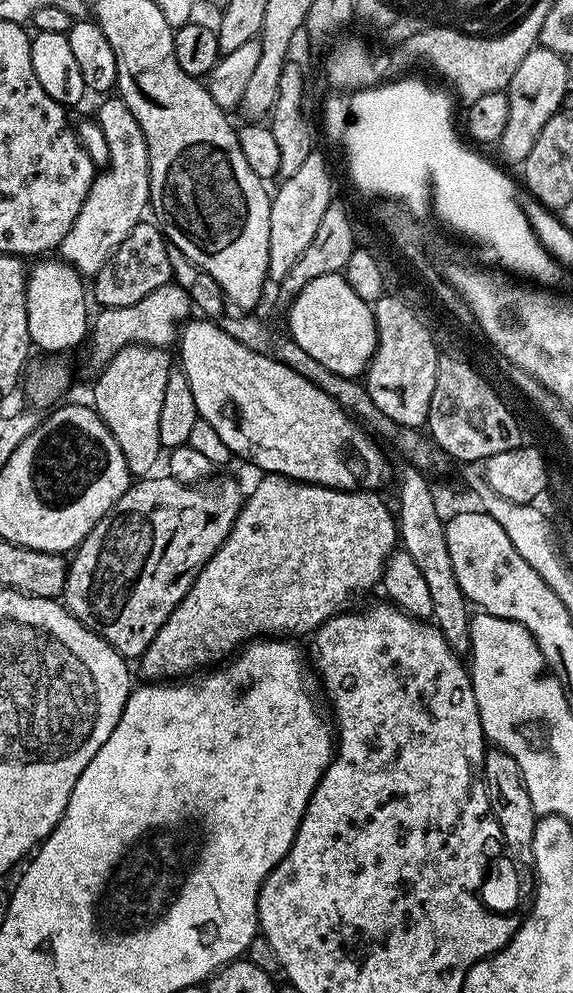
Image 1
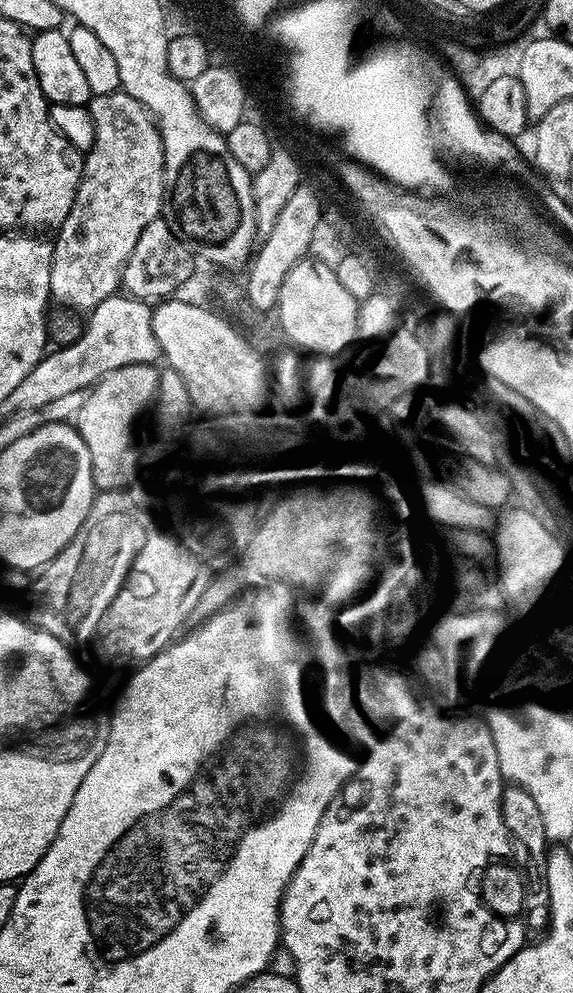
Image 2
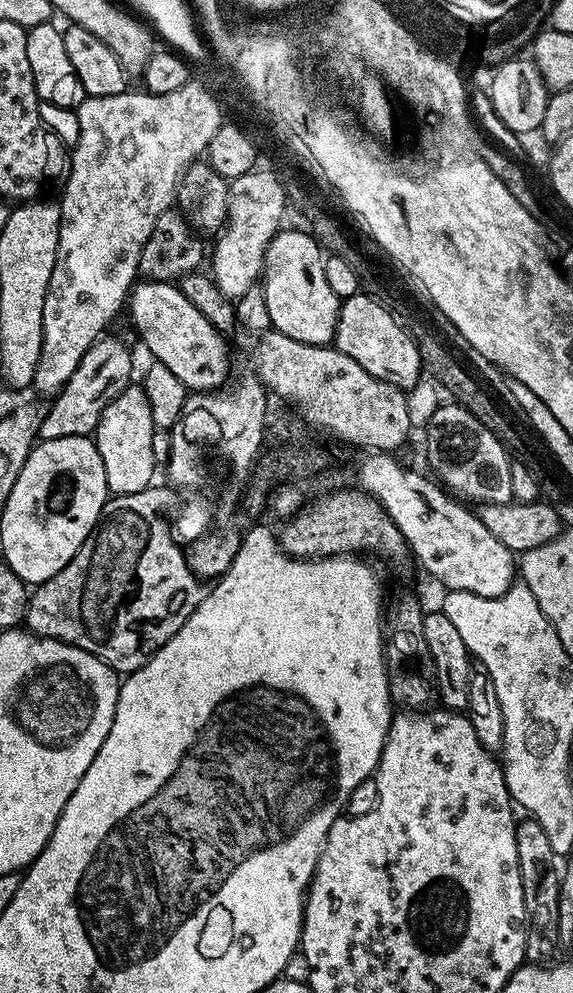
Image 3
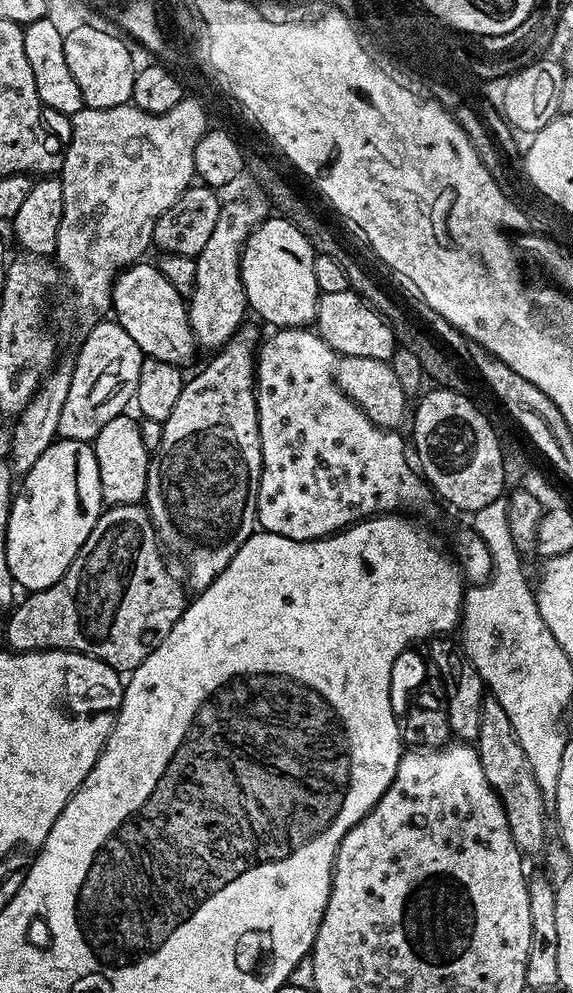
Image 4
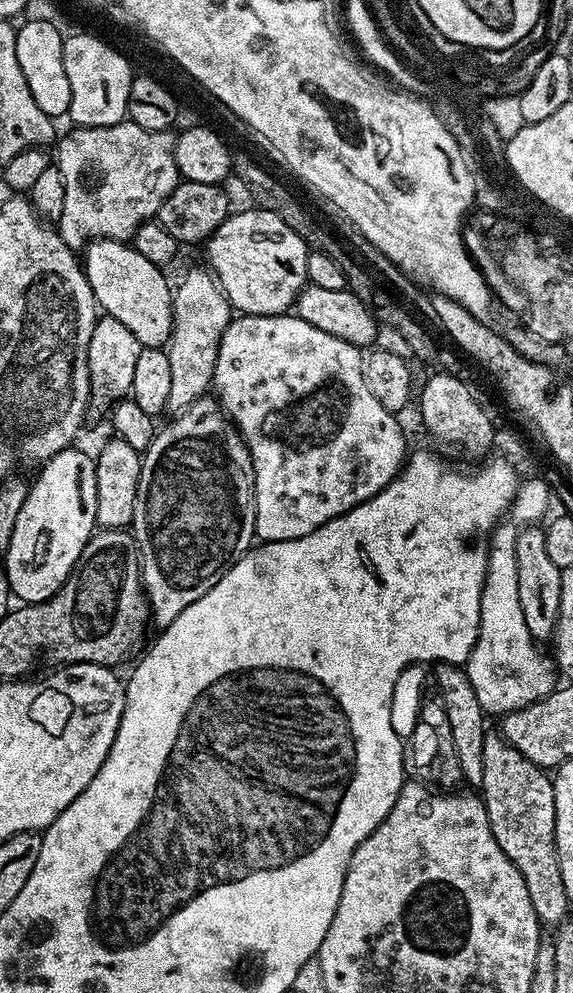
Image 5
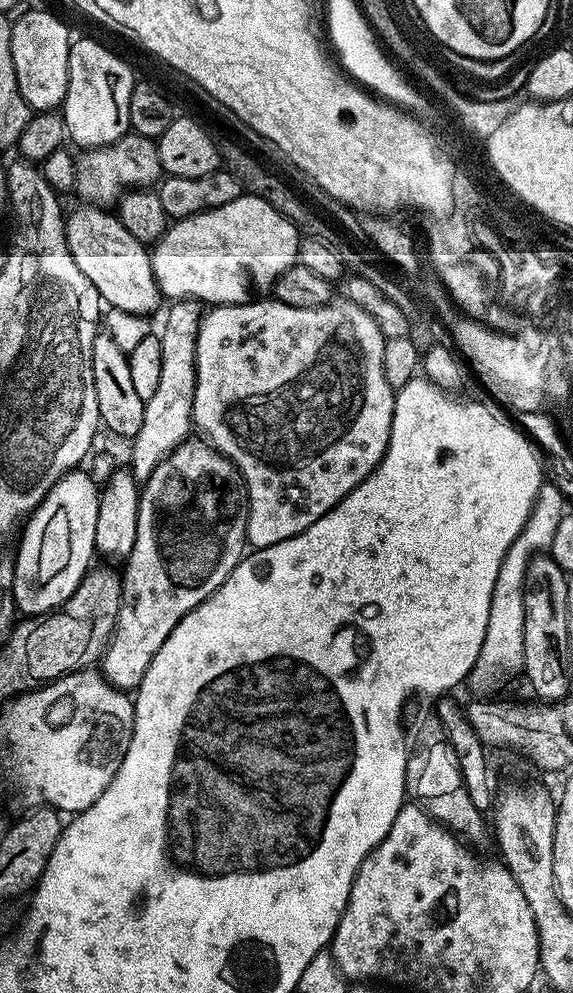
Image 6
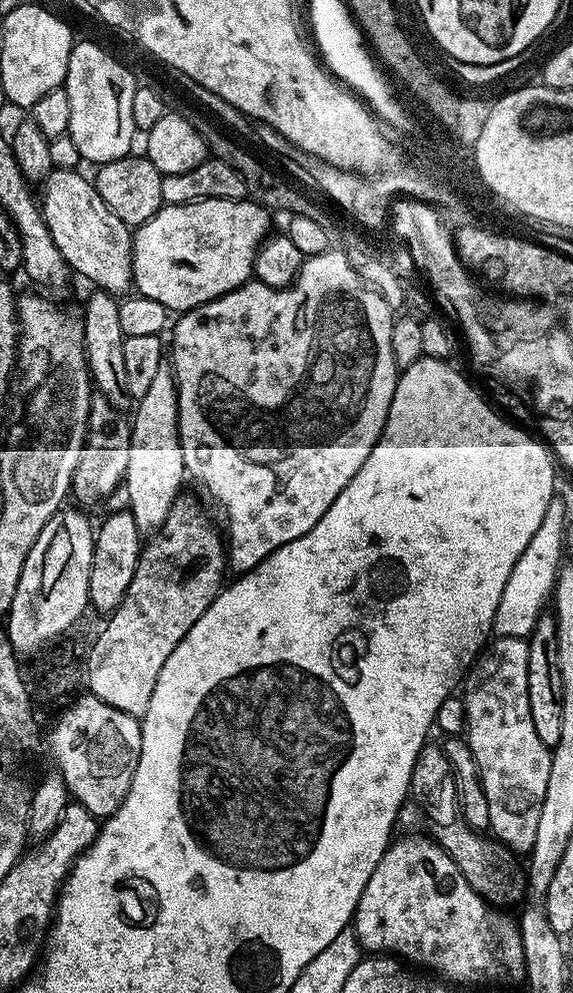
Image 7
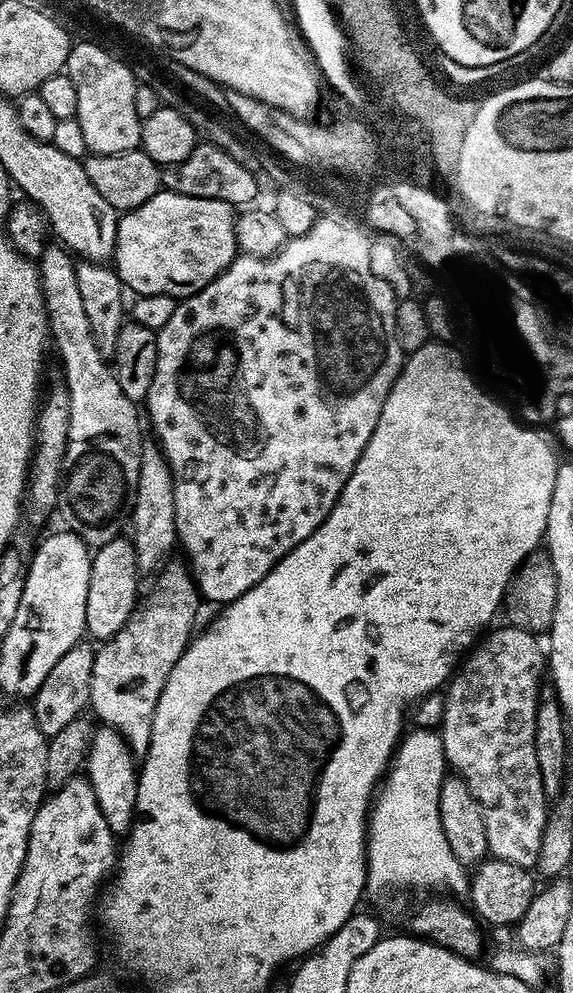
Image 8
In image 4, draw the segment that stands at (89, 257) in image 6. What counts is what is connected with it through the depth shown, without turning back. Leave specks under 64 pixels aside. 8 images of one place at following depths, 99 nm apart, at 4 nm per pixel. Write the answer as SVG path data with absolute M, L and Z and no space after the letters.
M137 262L116 277L116 283L112 285L111 311L122 330L126 330L126 334L138 342L145 357L184 366L198 352L185 297L174 290L174 286L170 286L170 282L166 282L166 278L162 278L151 263Z

